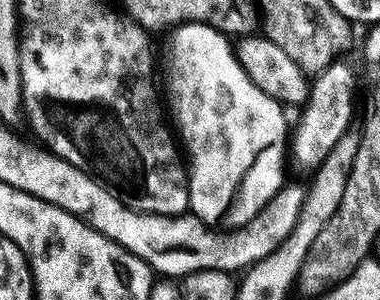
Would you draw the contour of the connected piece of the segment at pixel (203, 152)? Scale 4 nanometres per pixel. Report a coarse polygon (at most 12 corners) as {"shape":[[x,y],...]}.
{"shape":[[189,21],[166,101],[199,221],[246,225],[286,184],[285,106]]}

